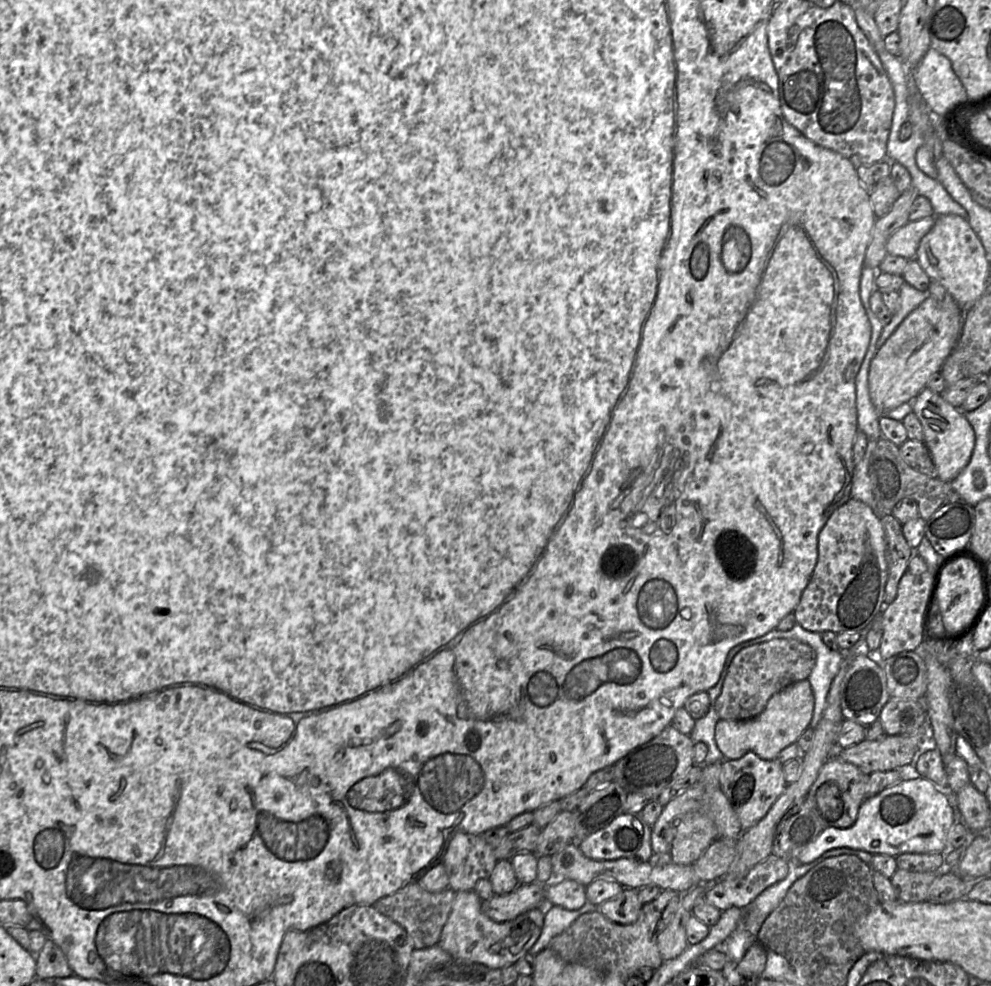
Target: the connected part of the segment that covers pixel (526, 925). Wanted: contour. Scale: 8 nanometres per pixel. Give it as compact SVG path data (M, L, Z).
M473 891L456 892L452 910L443 927L438 945L453 958L502 968L515 964L538 940L544 924L544 908L534 908L513 920L495 922L481 909L482 900Z

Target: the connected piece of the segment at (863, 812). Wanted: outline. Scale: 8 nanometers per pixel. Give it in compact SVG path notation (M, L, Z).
M916 774L905 775L898 783L866 798L855 823L849 828L827 827L798 855L796 863L808 864L836 848L862 850L872 855L896 857L904 853L943 853L947 835L954 824L953 809L947 796L930 780Z

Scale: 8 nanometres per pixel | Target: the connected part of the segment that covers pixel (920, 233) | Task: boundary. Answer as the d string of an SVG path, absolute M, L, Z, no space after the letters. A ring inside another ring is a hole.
M929 216L918 221L909 221L896 230L887 240L887 253L907 260L913 259L922 238L933 227L935 218L936 216Z

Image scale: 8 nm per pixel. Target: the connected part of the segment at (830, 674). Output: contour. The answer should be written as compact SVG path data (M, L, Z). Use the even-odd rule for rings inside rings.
M797 623L791 630L772 630L764 636L748 640L744 642L743 649L773 639L796 639L807 643L815 650L816 663L808 677L815 698L810 727L815 729L822 718L831 684L841 667L843 651L831 650L824 644L819 633L805 630Z

